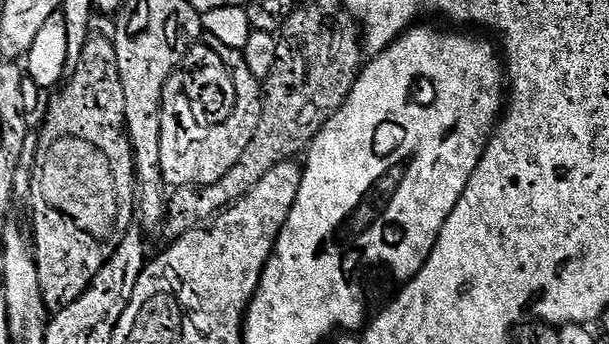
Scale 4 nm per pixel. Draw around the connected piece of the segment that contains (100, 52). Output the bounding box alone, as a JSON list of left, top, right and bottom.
[29,36,137,312]

